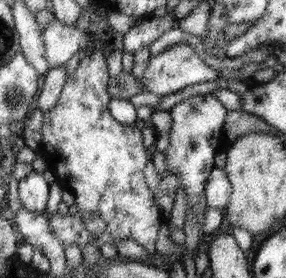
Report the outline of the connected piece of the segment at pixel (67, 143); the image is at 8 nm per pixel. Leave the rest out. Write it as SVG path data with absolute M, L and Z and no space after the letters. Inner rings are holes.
M94 50L90 54L82 54L78 68L74 73L66 77L61 98L57 104L44 113L44 123L40 129L42 141L35 150L37 156L42 160L41 164L55 175L57 184L70 190L76 197L78 214L74 215L74 222L54 222L50 224L51 231L65 248L71 244L77 244L84 248L87 244L100 249L103 244L118 245L123 238L131 238L148 252L153 254L154 244L158 238L158 230L162 226L162 212L154 202L154 193L148 188L144 170L150 161L154 162L154 153L146 150L146 134L135 125L124 125L116 122L110 115L110 100L108 84L110 84L110 70L108 62L110 55L106 50ZM98 212L100 218L106 222L106 228L102 235L93 237L86 230L83 223L85 213Z

